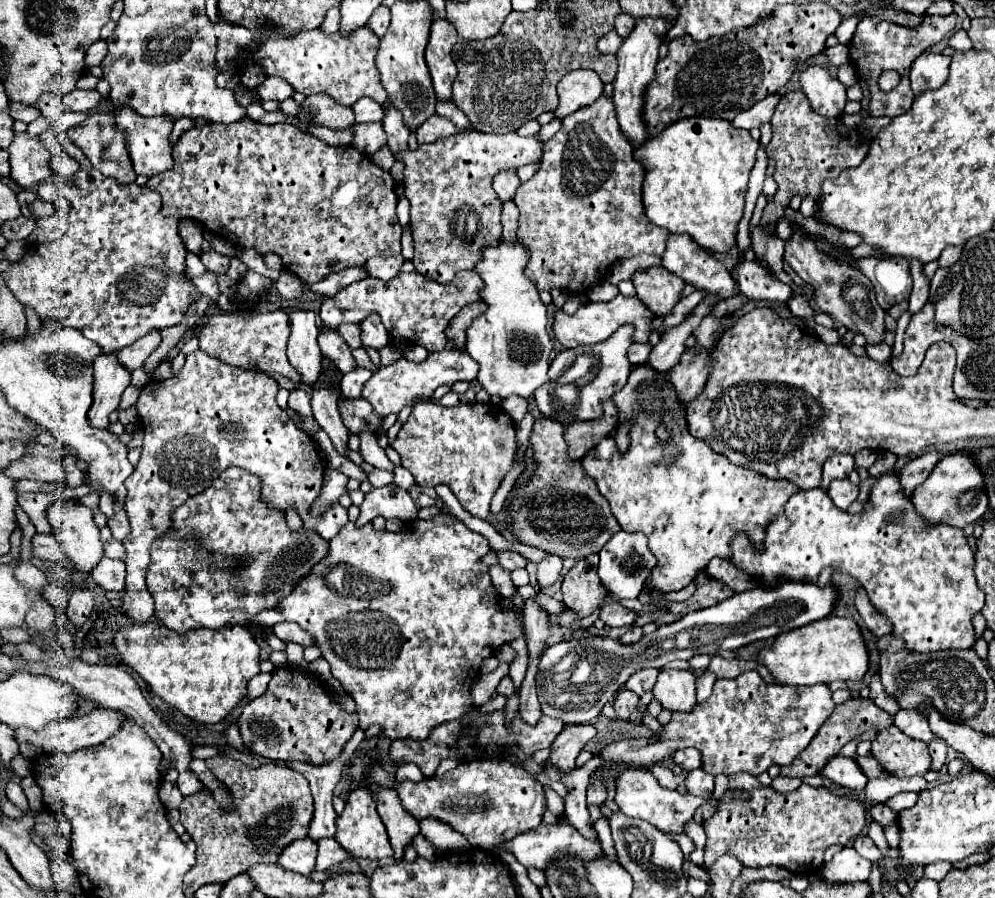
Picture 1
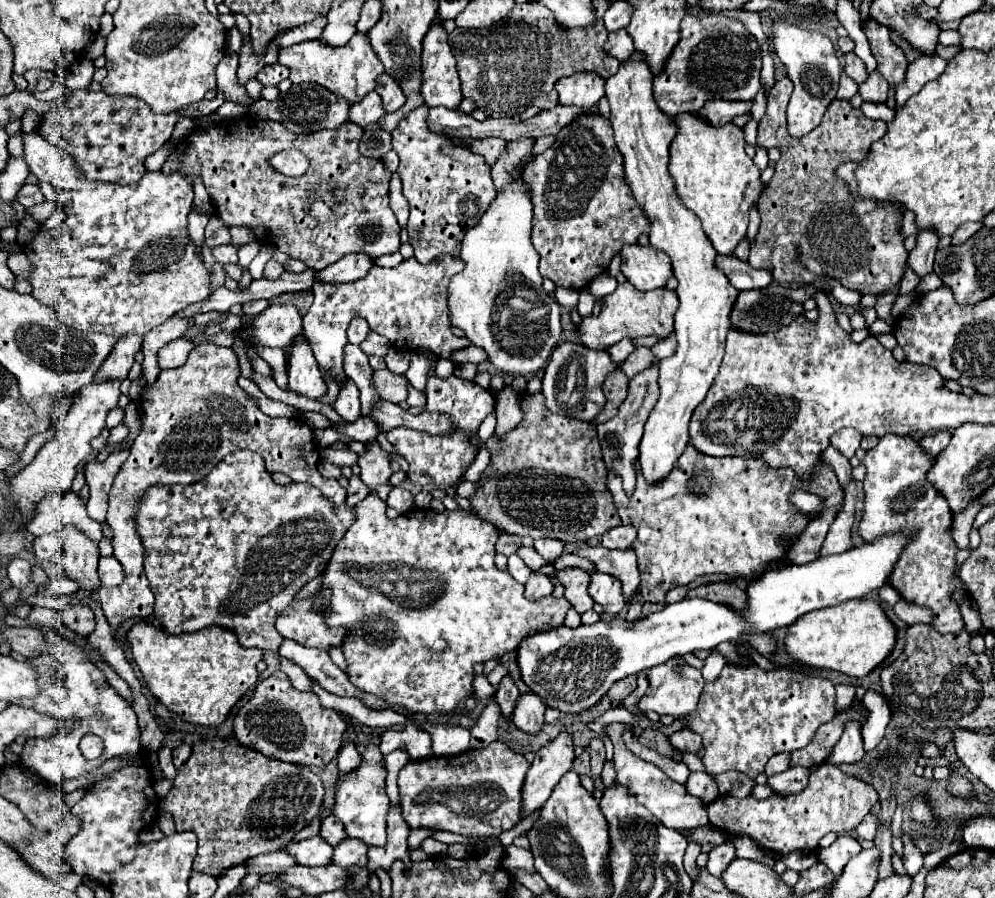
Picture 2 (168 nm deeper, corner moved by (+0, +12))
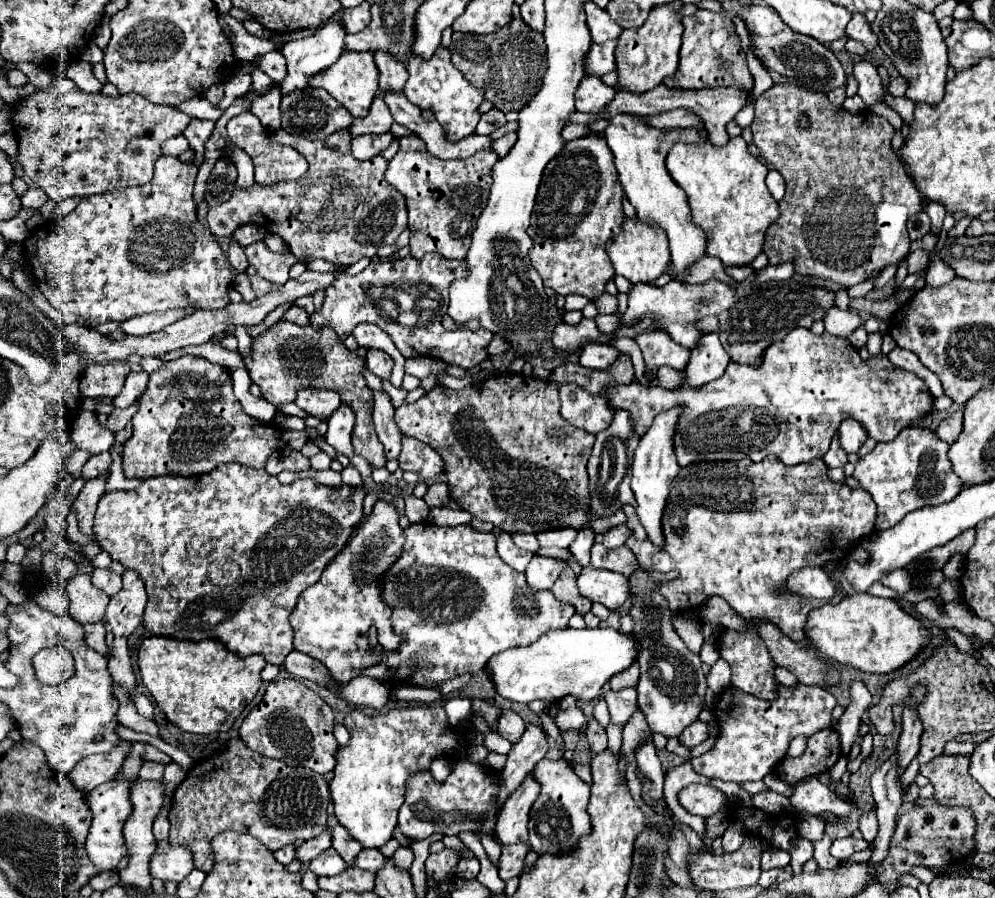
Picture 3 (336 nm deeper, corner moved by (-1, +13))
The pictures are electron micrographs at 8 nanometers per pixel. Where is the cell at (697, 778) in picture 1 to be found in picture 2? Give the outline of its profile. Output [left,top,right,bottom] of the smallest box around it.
[685,773,719,805]

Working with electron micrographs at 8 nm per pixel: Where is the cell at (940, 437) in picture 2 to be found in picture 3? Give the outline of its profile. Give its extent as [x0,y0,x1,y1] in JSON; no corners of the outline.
[936,412,962,444]

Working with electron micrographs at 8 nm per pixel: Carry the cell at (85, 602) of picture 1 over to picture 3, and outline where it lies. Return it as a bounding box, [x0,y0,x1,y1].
[82,622,106,654]

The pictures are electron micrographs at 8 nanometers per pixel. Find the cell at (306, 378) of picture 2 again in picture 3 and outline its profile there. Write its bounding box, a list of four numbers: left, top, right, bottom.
[296,388,340,420]

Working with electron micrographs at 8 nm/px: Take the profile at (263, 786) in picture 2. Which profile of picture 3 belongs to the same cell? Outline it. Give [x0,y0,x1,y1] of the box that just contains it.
[170,738,330,872]

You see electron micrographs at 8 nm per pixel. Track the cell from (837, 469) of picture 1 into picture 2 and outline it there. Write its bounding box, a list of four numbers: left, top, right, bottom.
[831,429,863,459]

